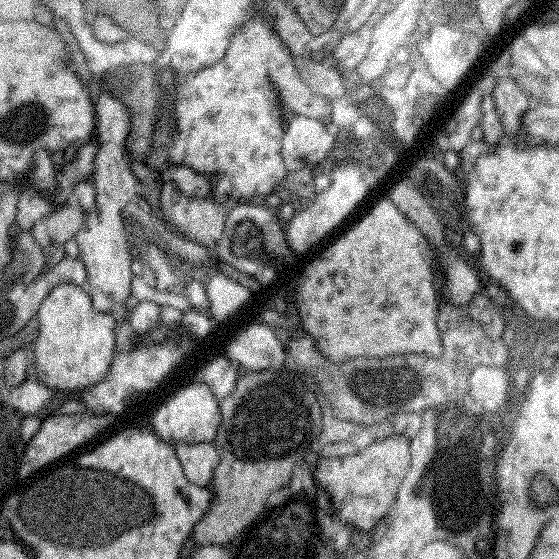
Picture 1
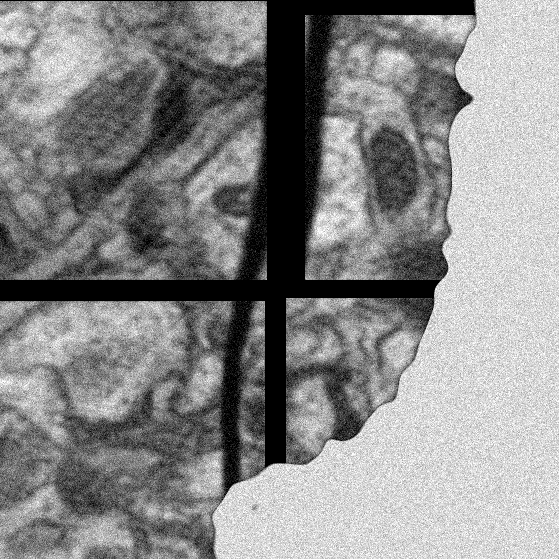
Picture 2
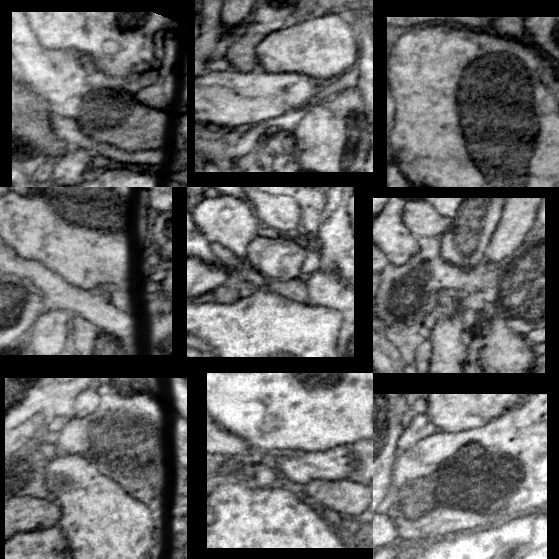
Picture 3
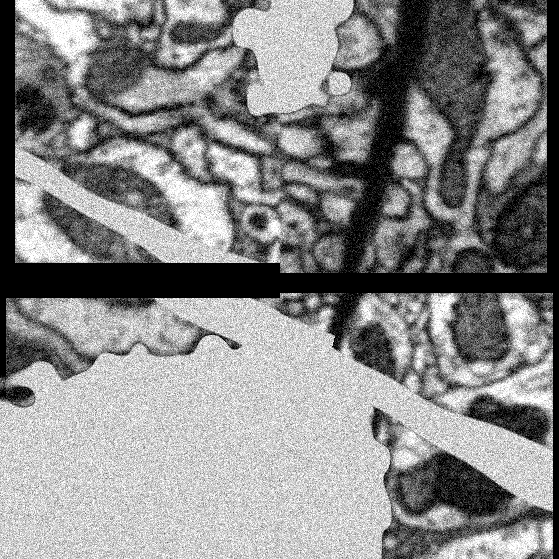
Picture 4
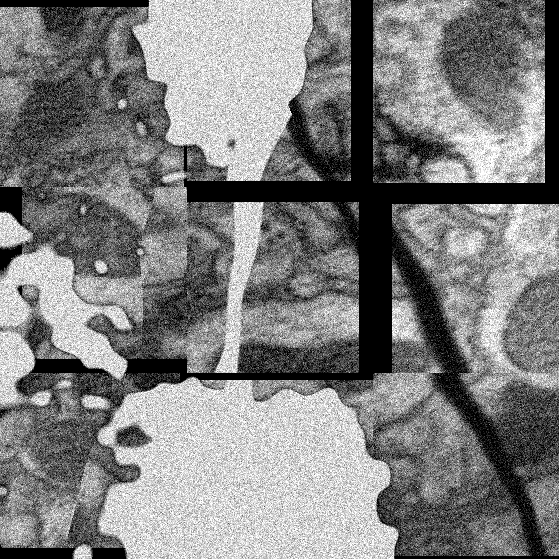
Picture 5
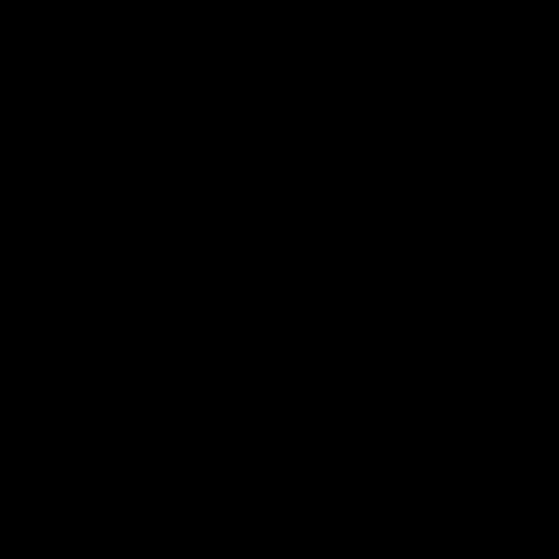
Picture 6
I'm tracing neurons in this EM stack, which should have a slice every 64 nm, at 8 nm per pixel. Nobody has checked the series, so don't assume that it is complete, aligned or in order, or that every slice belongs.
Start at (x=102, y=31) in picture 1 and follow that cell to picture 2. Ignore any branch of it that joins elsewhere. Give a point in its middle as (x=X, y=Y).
(x=40, y=473)

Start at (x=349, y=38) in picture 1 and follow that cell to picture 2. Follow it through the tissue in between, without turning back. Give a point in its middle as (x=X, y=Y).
(x=32, y=210)

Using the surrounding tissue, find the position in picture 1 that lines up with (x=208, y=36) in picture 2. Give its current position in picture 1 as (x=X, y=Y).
(x=497, y=186)

